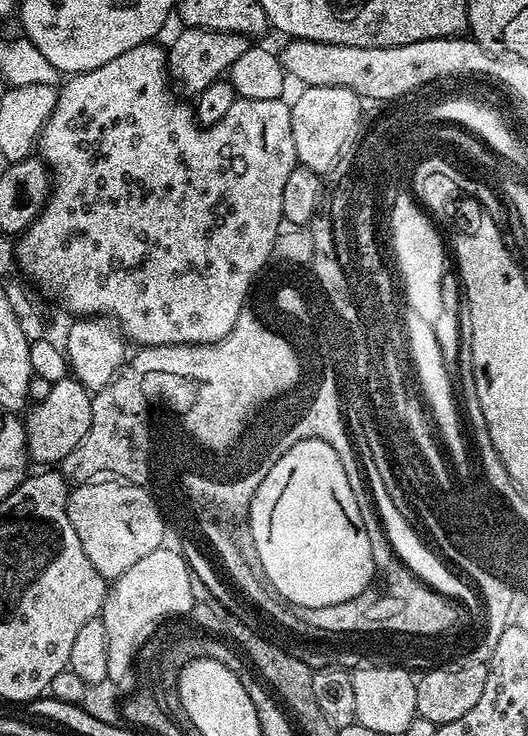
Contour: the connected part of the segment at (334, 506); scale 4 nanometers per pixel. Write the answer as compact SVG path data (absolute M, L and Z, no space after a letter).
M304 440L291 445L277 460L272 460L269 472L265 471L261 478L261 484L258 486L253 496L251 511L246 517L247 531L250 533L250 540L257 547L258 557L262 562L263 579L270 585L271 591L277 597L285 598L290 604L299 608L334 606L342 602L348 602L348 596L356 596L364 584L368 584L368 576L372 576L370 569L370 558L368 551L368 536L362 534L362 530L357 526L360 519L365 514L365 509L360 508L357 489L352 488L349 478L346 478L346 471L343 469L343 462L334 452L333 446L320 440Z

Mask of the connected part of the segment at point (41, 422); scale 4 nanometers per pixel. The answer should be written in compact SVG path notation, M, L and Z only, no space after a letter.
M75 378L60 380L47 391L40 404L31 405L23 423L28 433L29 457L40 463L37 465L56 466L74 450L74 446L78 446L78 442L82 442L82 438L86 438L86 430L90 430L92 396Z

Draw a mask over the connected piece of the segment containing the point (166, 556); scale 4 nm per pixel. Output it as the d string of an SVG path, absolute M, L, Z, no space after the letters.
M161 546L146 558L134 562L126 574L111 581L104 608L98 619L106 626L106 674L120 694L128 694L137 687L136 668L132 663L149 639L161 631L173 618L191 613L194 601L194 577L183 553L169 546Z

